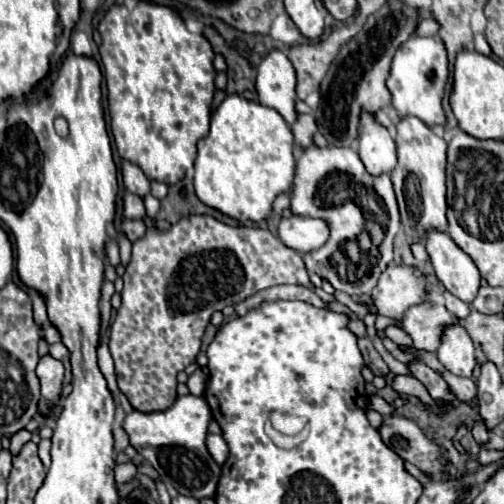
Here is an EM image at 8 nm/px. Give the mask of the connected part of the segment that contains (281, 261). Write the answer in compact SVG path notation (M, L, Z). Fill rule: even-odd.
M190 215L180 219L168 231L156 231L148 227L146 235L132 245L132 259L124 271L122 305L110 327L110 353L116 365L116 377L120 391L128 397L136 411L164 411L176 401L176 373L196 361L202 345L202 335L214 311L222 311L226 305L236 305L252 293L282 285L296 283L318 293L324 301L334 301L332 295L310 283L308 269L298 251L284 247L268 229L260 227L232 227L216 221L210 215Z

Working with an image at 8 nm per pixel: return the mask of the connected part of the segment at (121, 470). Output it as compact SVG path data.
M132 461L116 463L114 475L116 475L116 483L126 483L126 481L130 481L136 475L136 465Z

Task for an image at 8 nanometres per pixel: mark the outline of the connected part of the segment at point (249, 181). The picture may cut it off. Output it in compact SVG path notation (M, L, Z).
M228 95L210 115L210 131L198 141L194 161L194 189L202 203L238 221L264 221L272 203L292 187L294 155L292 131L284 117L242 95Z

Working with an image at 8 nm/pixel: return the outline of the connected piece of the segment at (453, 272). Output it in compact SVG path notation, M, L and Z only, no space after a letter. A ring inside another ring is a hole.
M430 229L424 237L424 245L440 283L458 299L472 303L480 287L480 273L472 259L446 231Z

